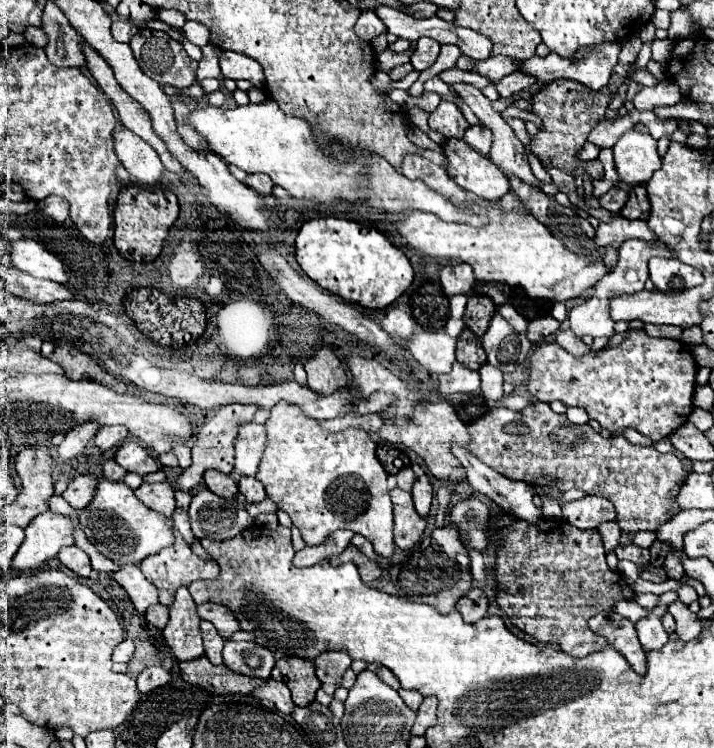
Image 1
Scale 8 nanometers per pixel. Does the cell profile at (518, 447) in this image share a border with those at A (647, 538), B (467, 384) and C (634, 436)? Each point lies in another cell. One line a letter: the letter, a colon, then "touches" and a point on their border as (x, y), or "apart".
A: touches (645, 530)
B: apart
C: touches (635, 444)

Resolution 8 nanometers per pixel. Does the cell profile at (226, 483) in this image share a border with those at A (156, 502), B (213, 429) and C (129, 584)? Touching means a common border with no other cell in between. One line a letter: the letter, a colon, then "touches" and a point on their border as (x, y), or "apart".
A: apart
B: touches (214, 469)
C: apart

